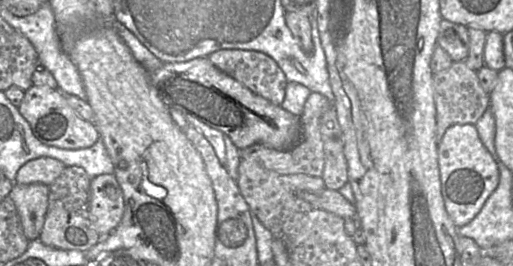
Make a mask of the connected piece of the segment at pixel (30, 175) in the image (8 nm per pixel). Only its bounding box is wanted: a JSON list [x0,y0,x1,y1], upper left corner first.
[16,157,65,186]

